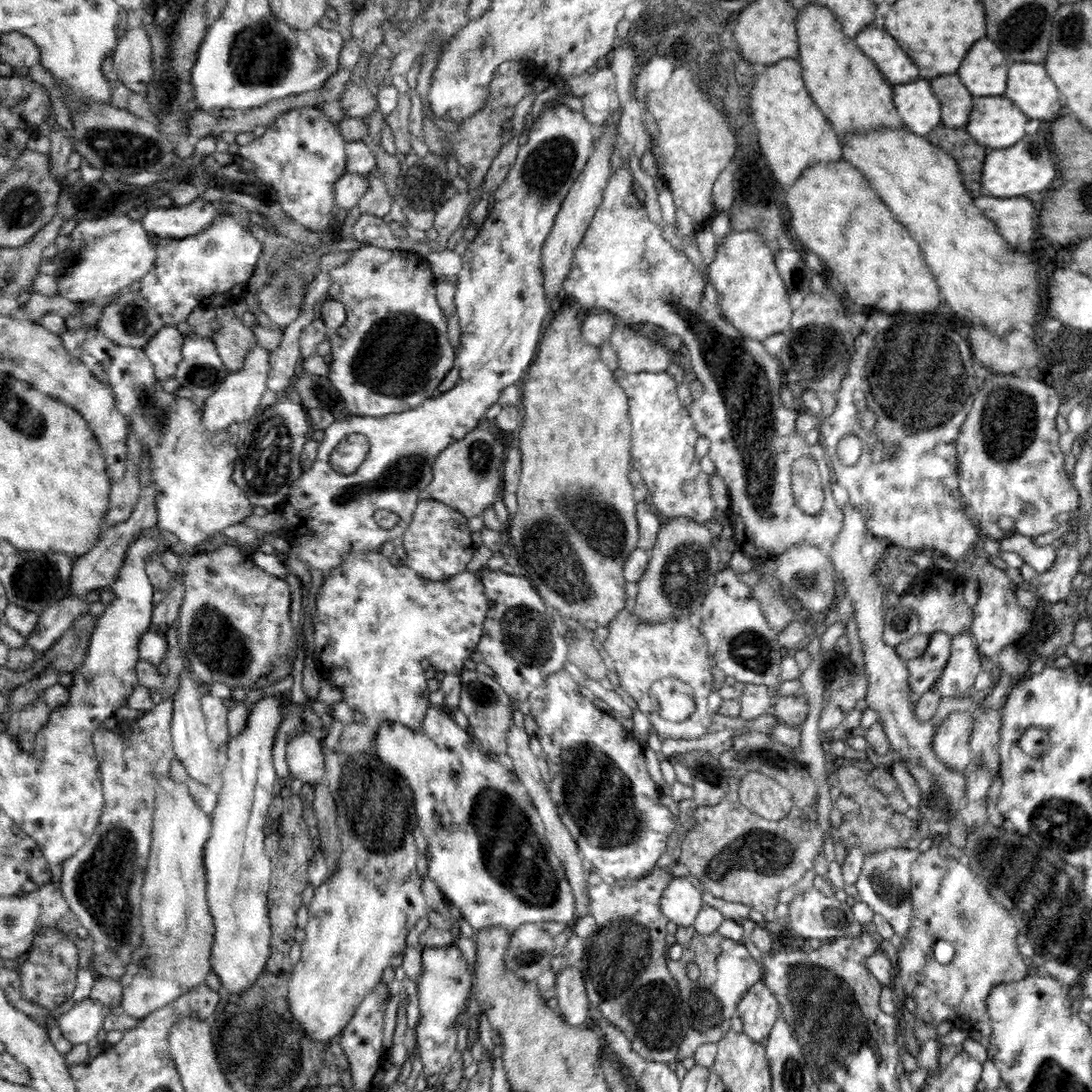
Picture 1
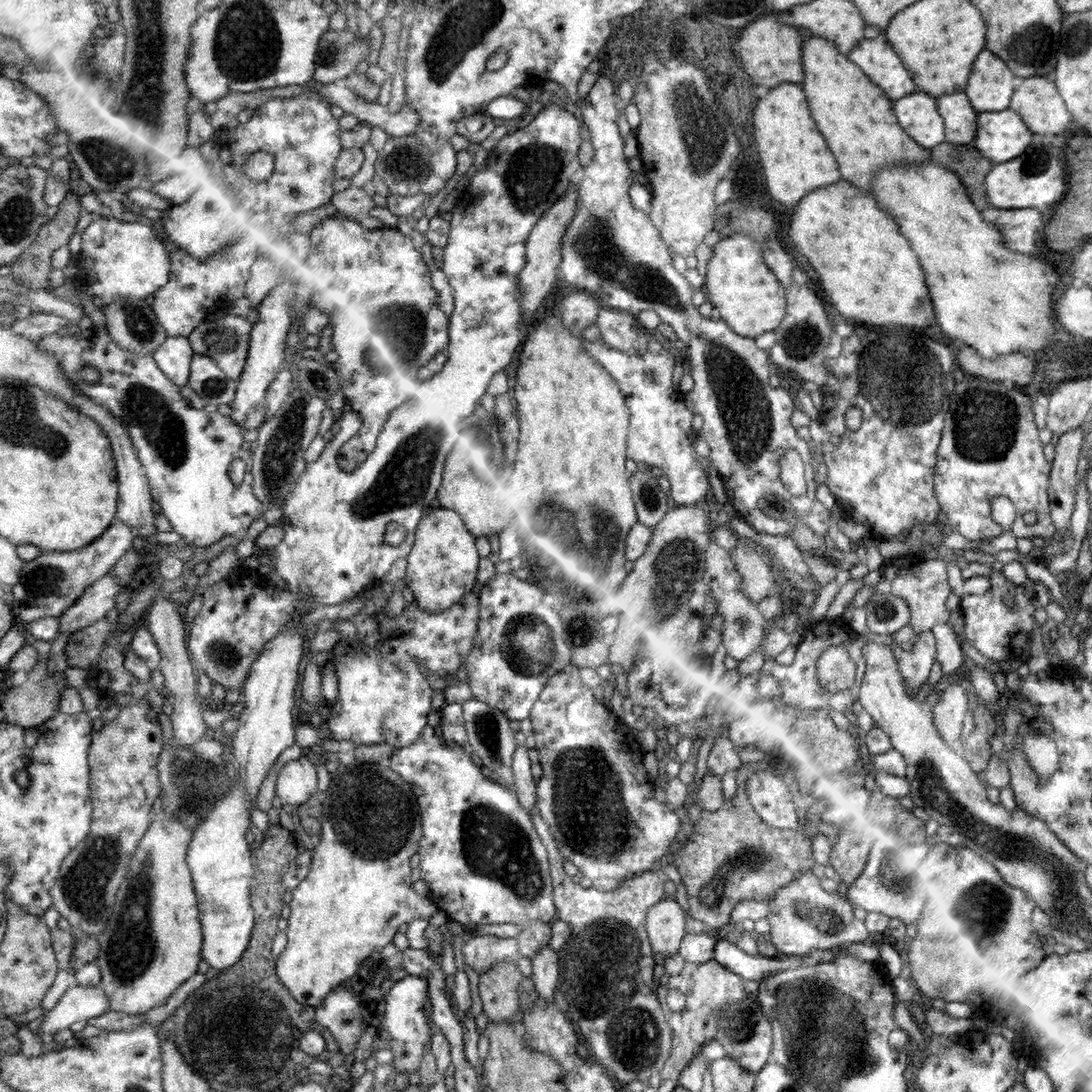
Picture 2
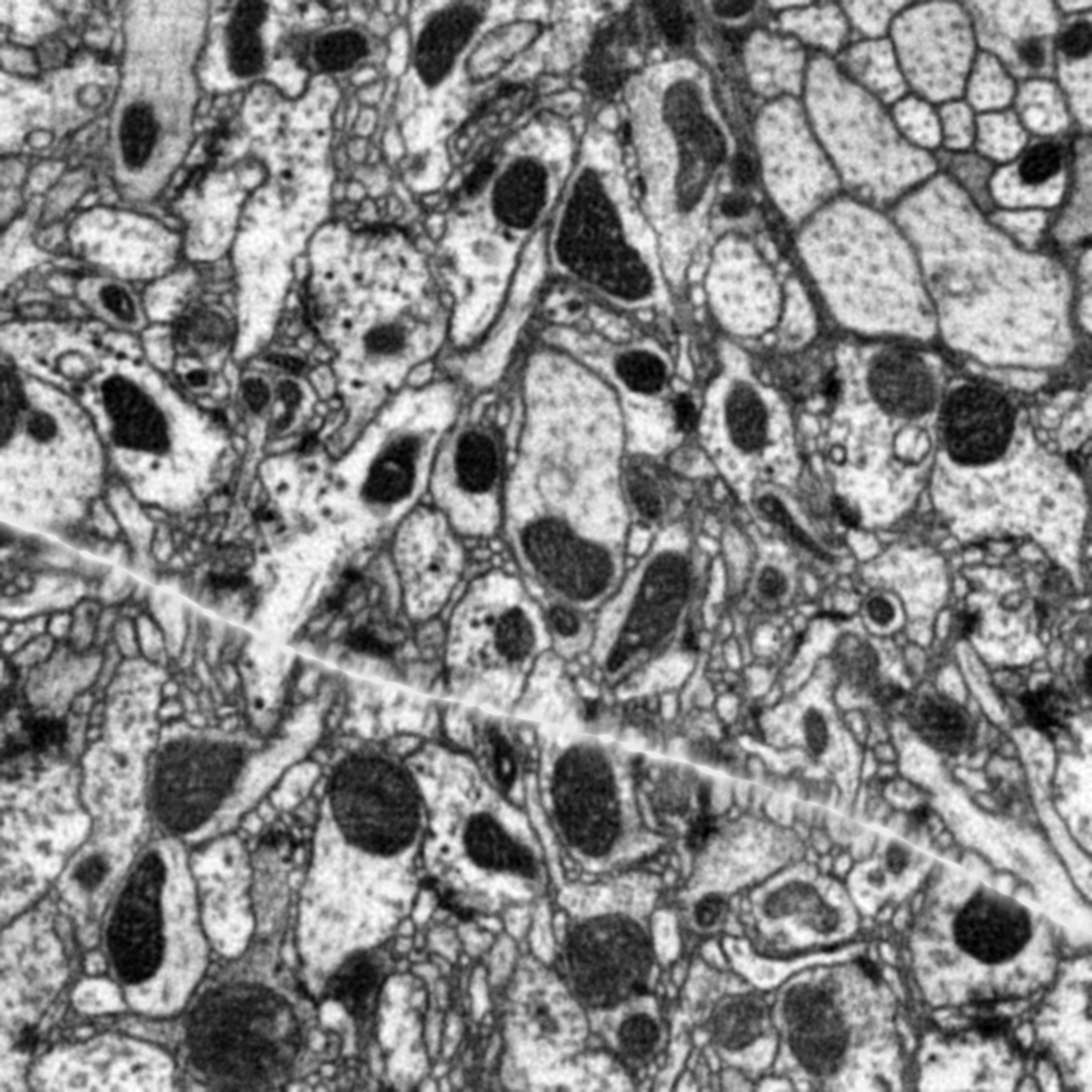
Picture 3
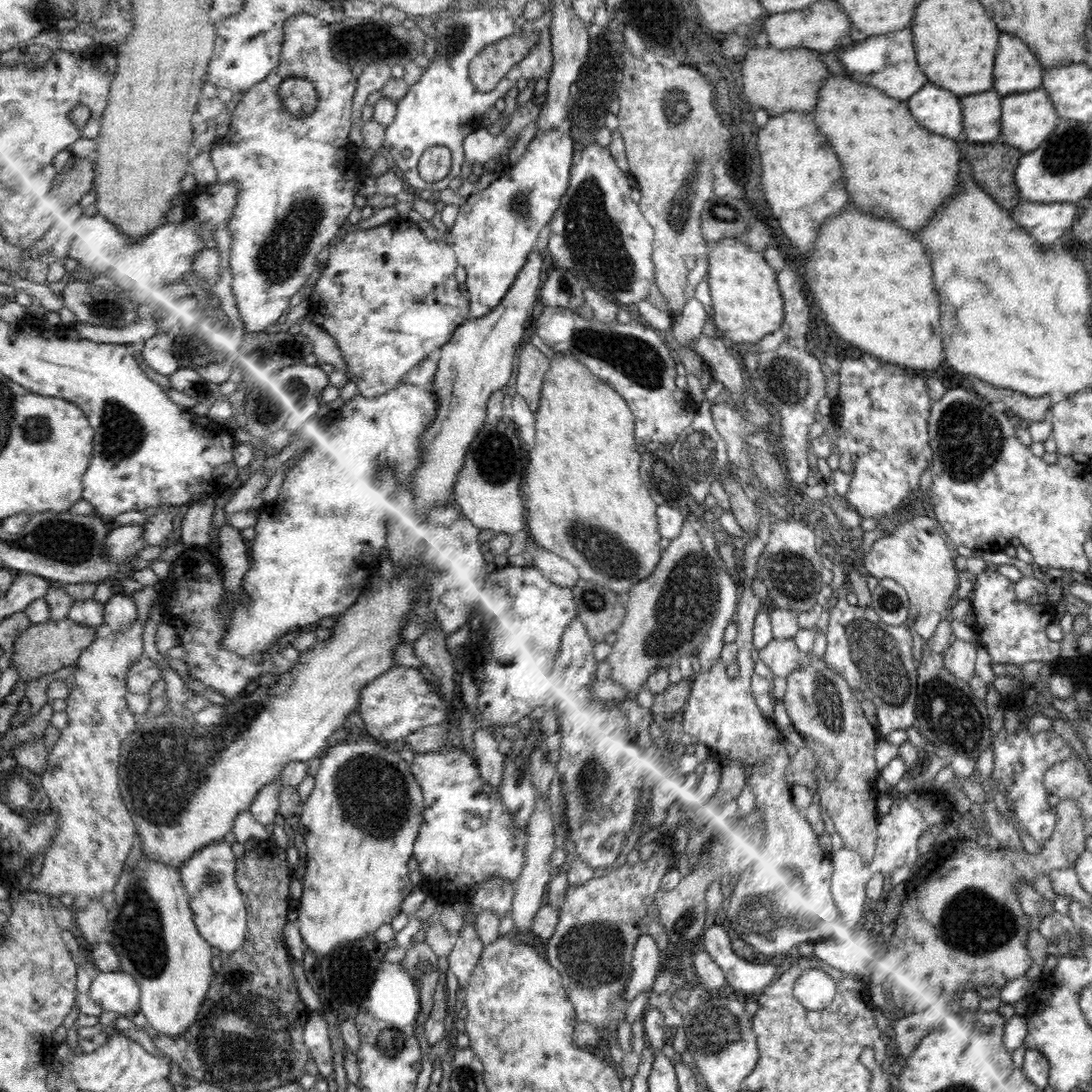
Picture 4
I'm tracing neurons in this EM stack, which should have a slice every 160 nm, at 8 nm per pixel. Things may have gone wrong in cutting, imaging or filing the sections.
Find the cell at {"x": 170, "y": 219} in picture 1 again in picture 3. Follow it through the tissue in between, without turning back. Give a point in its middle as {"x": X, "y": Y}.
{"x": 211, "y": 205}

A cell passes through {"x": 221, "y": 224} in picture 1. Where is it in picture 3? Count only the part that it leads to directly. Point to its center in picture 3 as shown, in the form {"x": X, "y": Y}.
{"x": 165, "y": 300}

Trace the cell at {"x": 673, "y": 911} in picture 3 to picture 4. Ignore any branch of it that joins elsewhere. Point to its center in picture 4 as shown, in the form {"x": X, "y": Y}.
{"x": 647, "y": 961}

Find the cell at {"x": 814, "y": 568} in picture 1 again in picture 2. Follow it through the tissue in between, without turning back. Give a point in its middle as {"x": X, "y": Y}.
{"x": 783, "y": 547}

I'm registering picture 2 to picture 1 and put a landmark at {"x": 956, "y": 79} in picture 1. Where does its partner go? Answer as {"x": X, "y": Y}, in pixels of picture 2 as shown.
{"x": 959, "y": 93}

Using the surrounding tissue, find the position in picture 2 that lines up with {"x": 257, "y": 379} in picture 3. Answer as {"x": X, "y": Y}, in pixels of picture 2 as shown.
{"x": 270, "y": 387}

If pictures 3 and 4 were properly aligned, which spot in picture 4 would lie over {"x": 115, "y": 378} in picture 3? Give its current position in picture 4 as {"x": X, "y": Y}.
{"x": 117, "y": 394}

